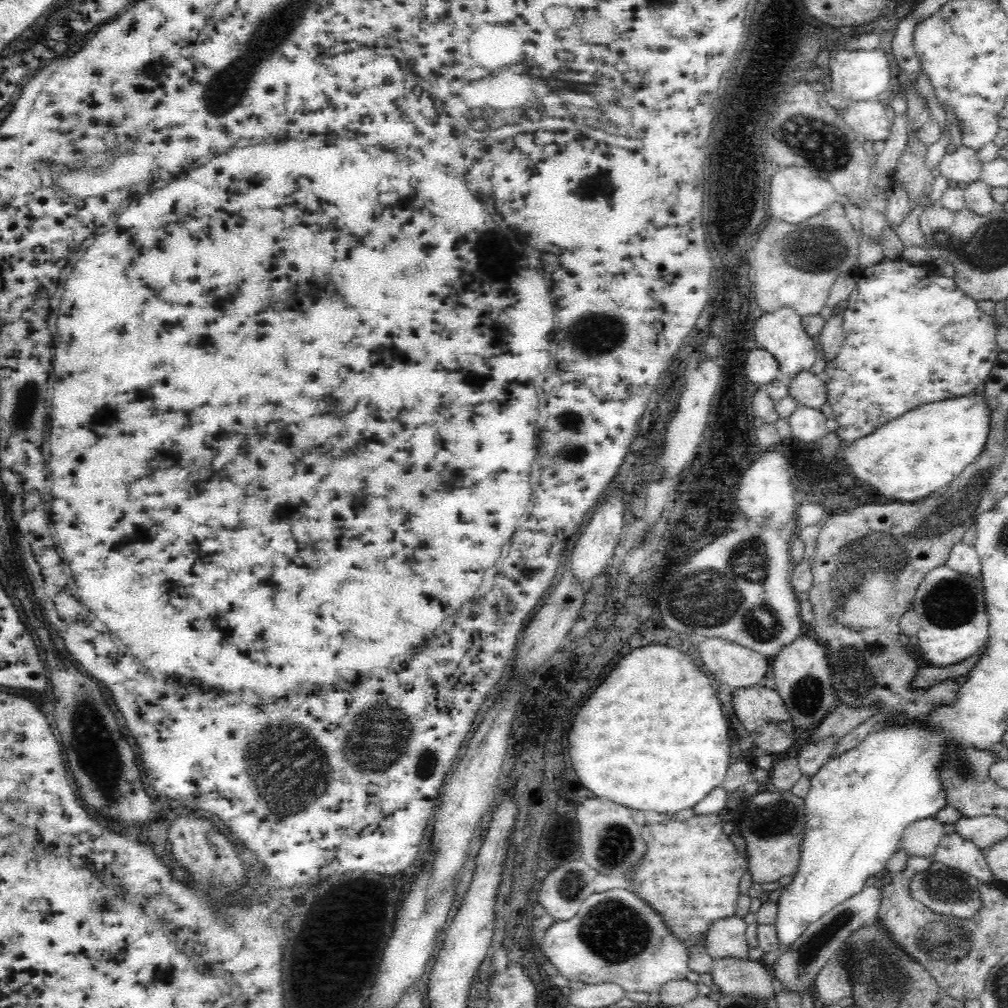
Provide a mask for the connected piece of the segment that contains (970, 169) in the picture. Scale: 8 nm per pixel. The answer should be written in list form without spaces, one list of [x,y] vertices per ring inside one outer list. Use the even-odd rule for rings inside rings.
[[[960,146],[956,152],[945,154],[934,172],[944,176],[947,180],[969,184],[980,180],[981,163],[976,151]]]

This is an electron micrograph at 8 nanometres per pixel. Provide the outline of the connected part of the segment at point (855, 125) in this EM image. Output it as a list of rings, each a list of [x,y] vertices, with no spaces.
[[[854,102],[843,108],[843,120],[866,141],[884,141],[889,136],[890,120],[878,102]]]

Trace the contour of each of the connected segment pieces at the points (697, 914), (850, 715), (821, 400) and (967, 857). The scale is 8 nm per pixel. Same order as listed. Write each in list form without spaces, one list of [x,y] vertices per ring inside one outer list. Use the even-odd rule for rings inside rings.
[[[718,814],[693,815],[685,820],[666,819],[660,823],[642,826],[642,836],[648,850],[644,858],[631,874],[631,882],[638,884],[637,893],[658,911],[673,933],[688,947],[692,940],[700,938],[705,944],[706,932],[710,922],[718,918],[734,916],[736,900],[740,894],[740,878],[746,874],[746,860],[737,852],[734,844],[722,831]]]
[[[841,703],[829,712],[822,722],[820,721],[820,726],[816,727],[810,736],[810,742],[822,742],[828,737],[840,739],[874,714],[876,714],[876,707],[854,709]]]
[[[811,371],[798,373],[788,385],[789,393],[799,405],[818,410],[827,402],[826,383]]]
[[[953,833],[944,835],[934,854],[934,860],[958,869],[982,883],[995,884],[999,881],[988,866],[984,853],[971,840]]]

